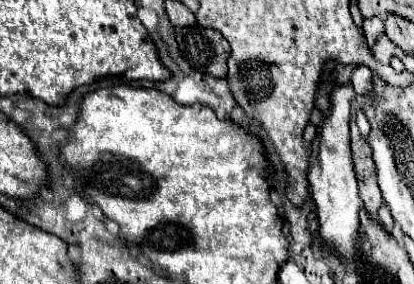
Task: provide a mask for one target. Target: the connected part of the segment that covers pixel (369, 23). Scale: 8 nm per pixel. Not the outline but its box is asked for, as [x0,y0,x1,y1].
[363,16,383,46]

